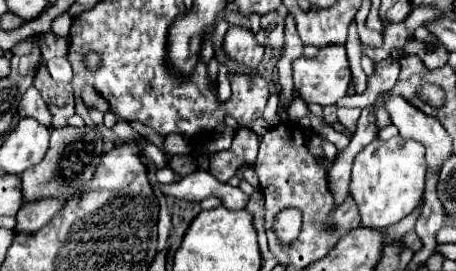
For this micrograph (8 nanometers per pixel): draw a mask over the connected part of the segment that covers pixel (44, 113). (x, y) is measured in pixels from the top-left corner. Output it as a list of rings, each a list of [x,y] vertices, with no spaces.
[[[30,88],[30,90],[22,96],[20,106],[18,106],[18,114],[20,114],[20,118],[32,116],[32,118],[36,118],[40,124],[44,124],[44,126],[50,126],[50,120],[52,120],[50,110],[48,110],[46,102],[42,100],[40,92],[36,92],[36,88]]]

